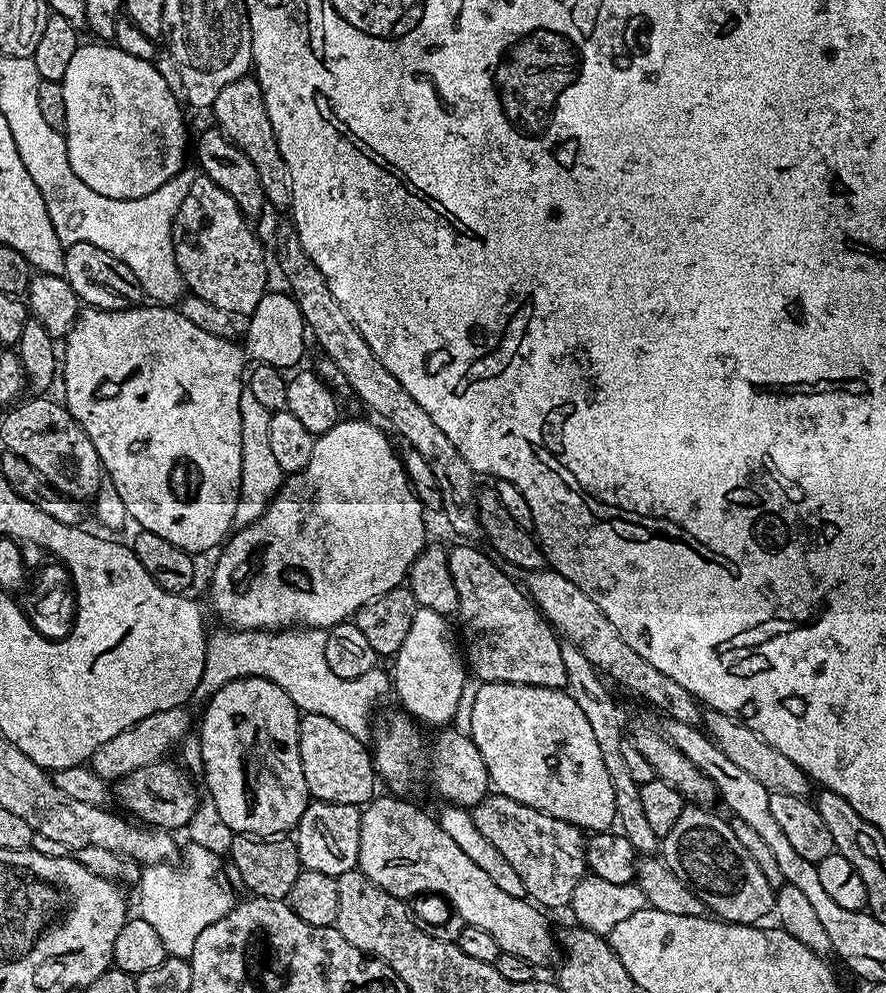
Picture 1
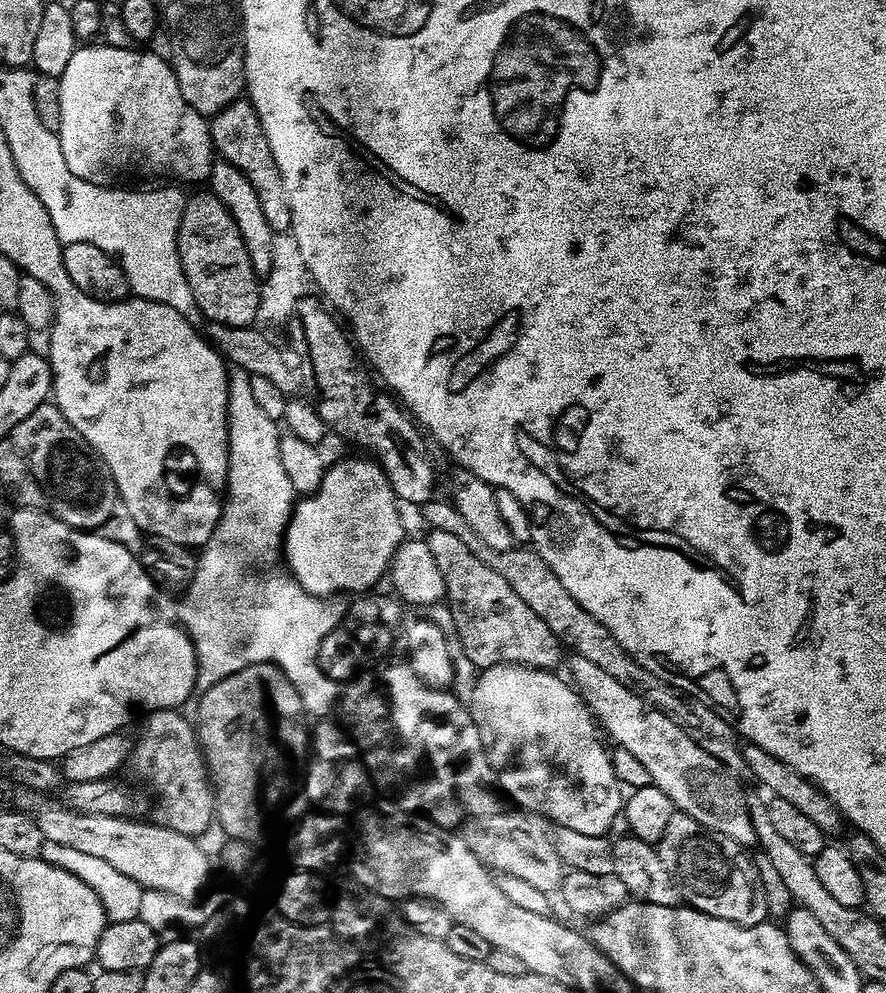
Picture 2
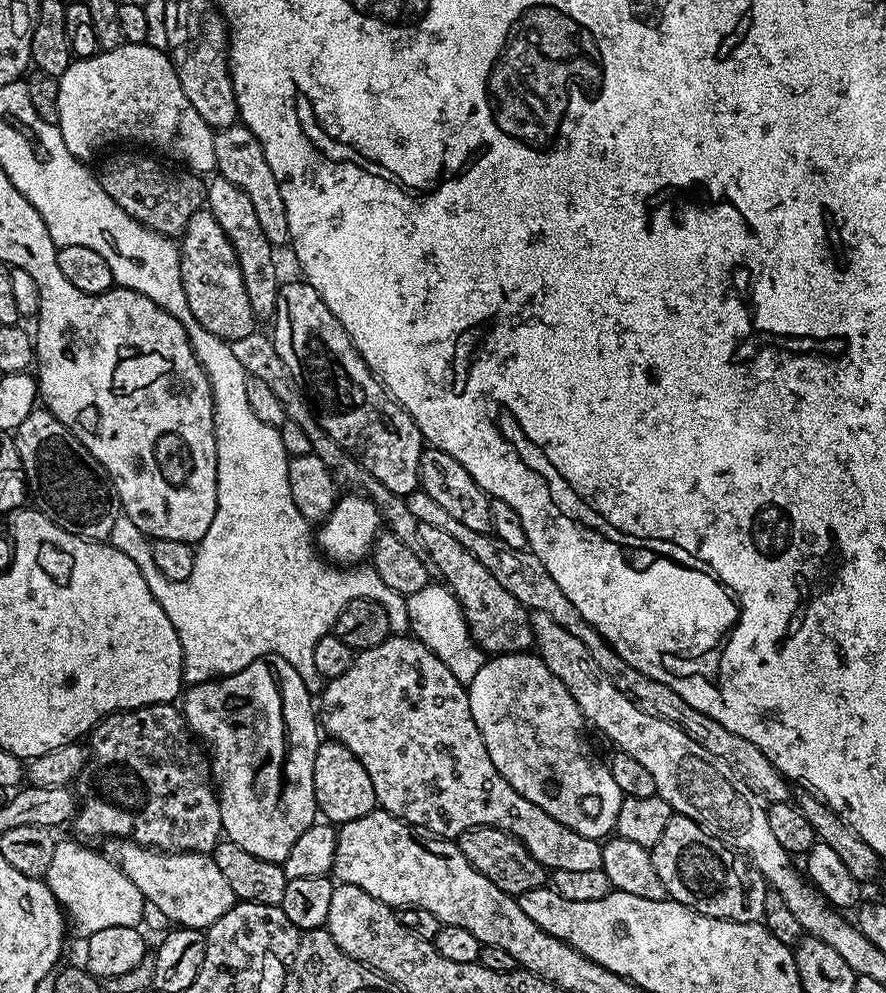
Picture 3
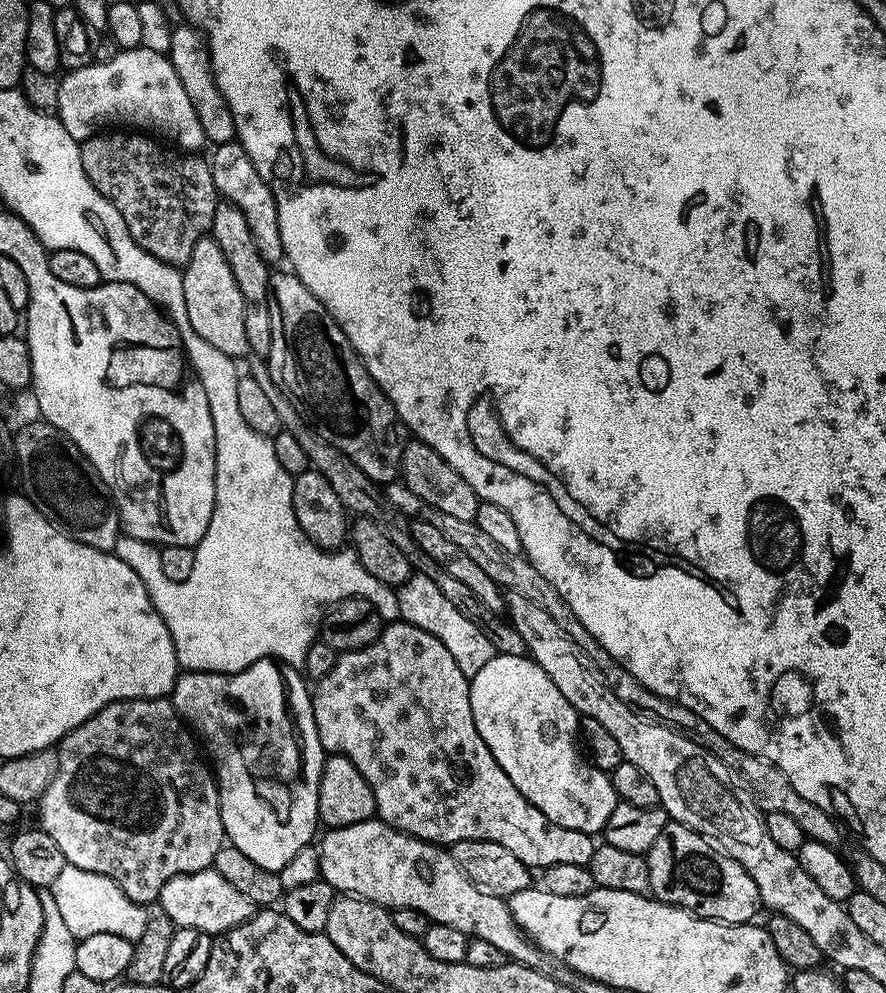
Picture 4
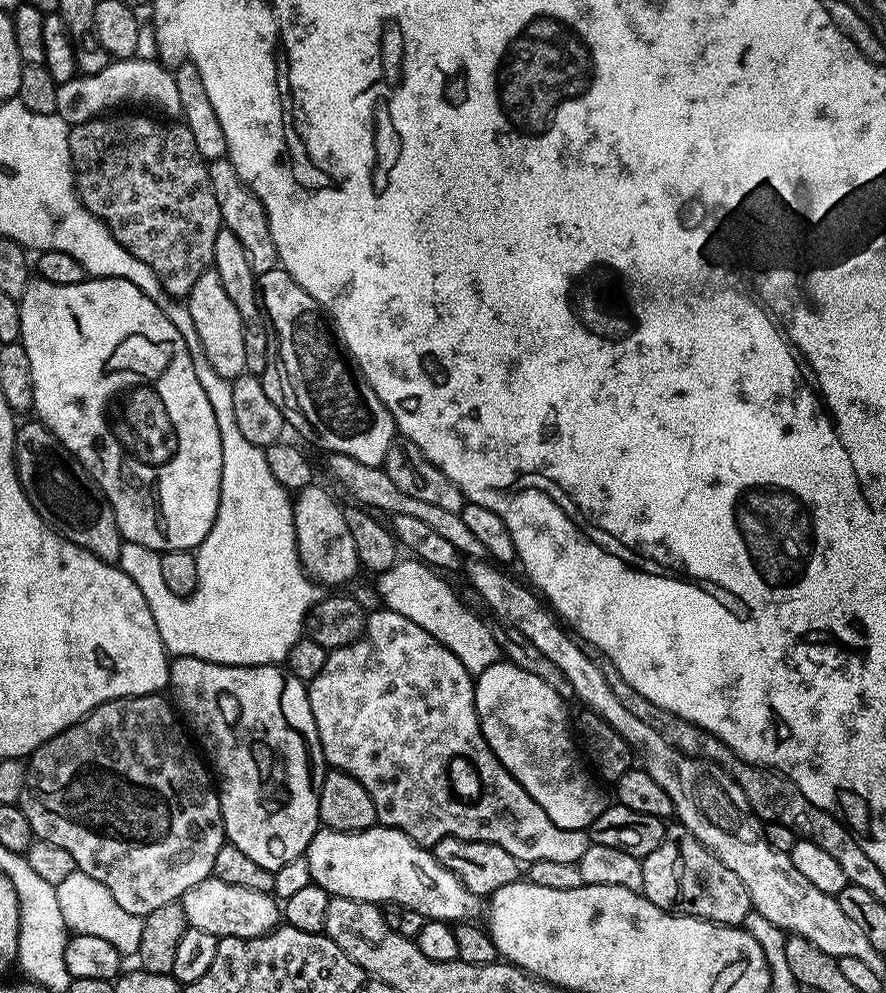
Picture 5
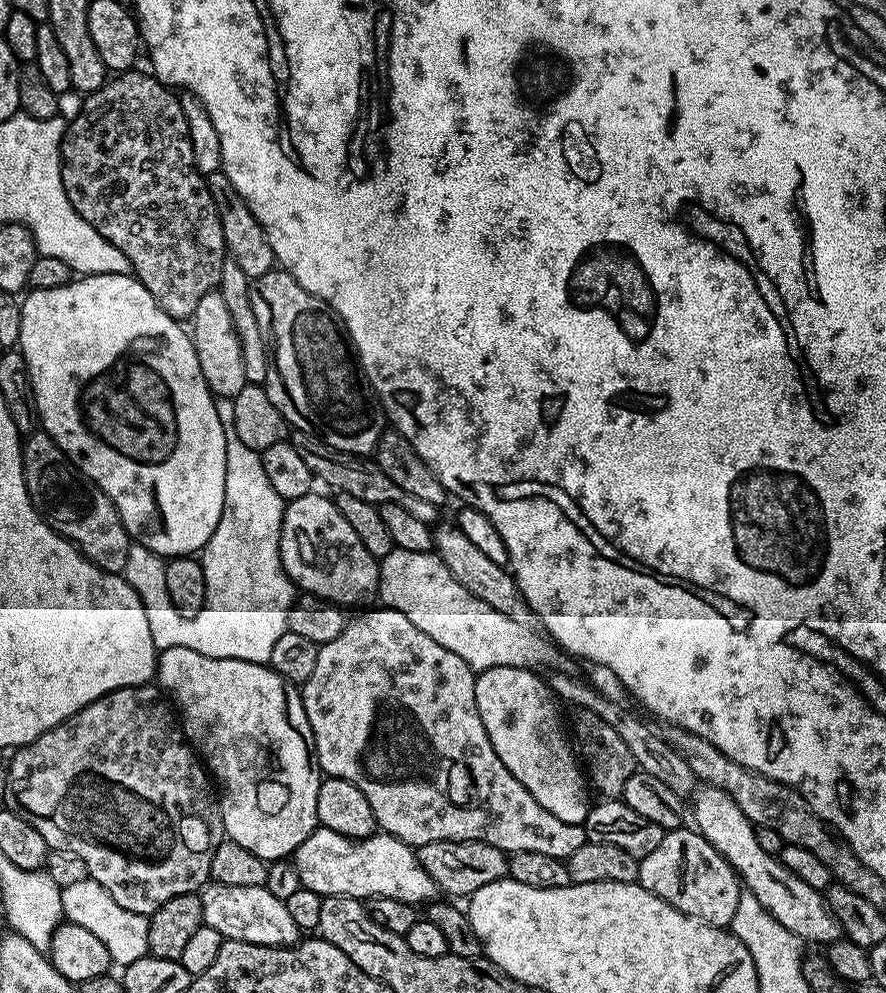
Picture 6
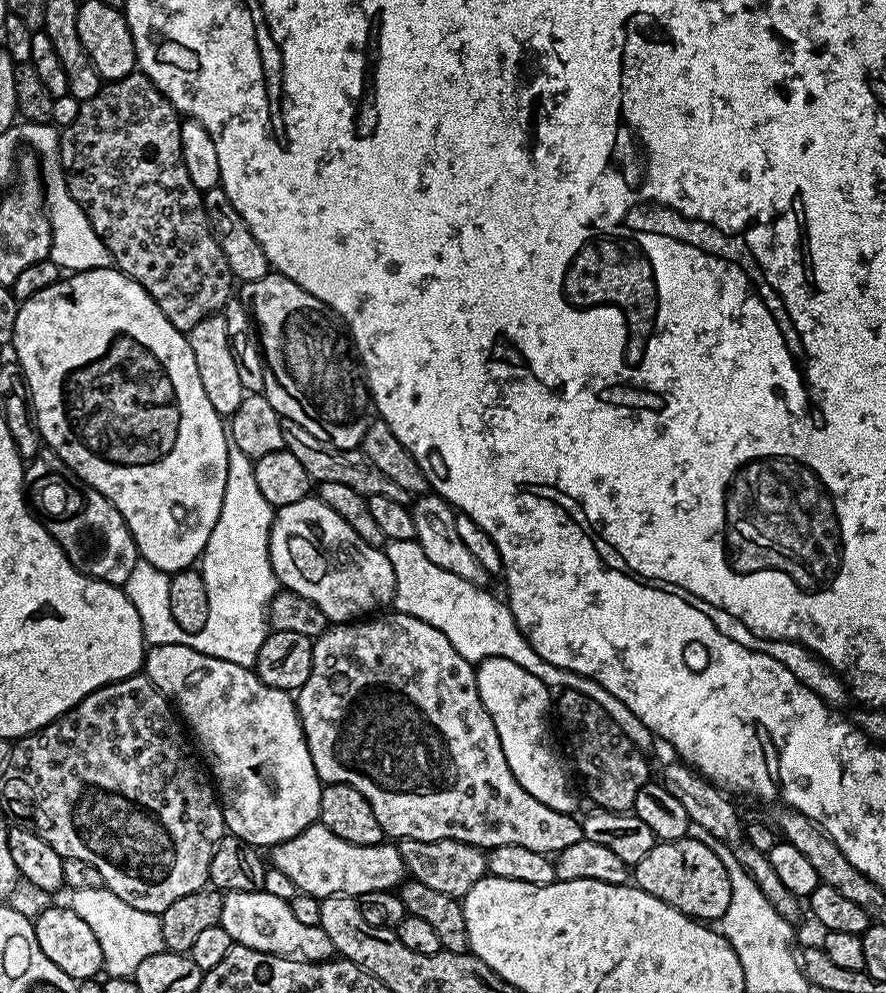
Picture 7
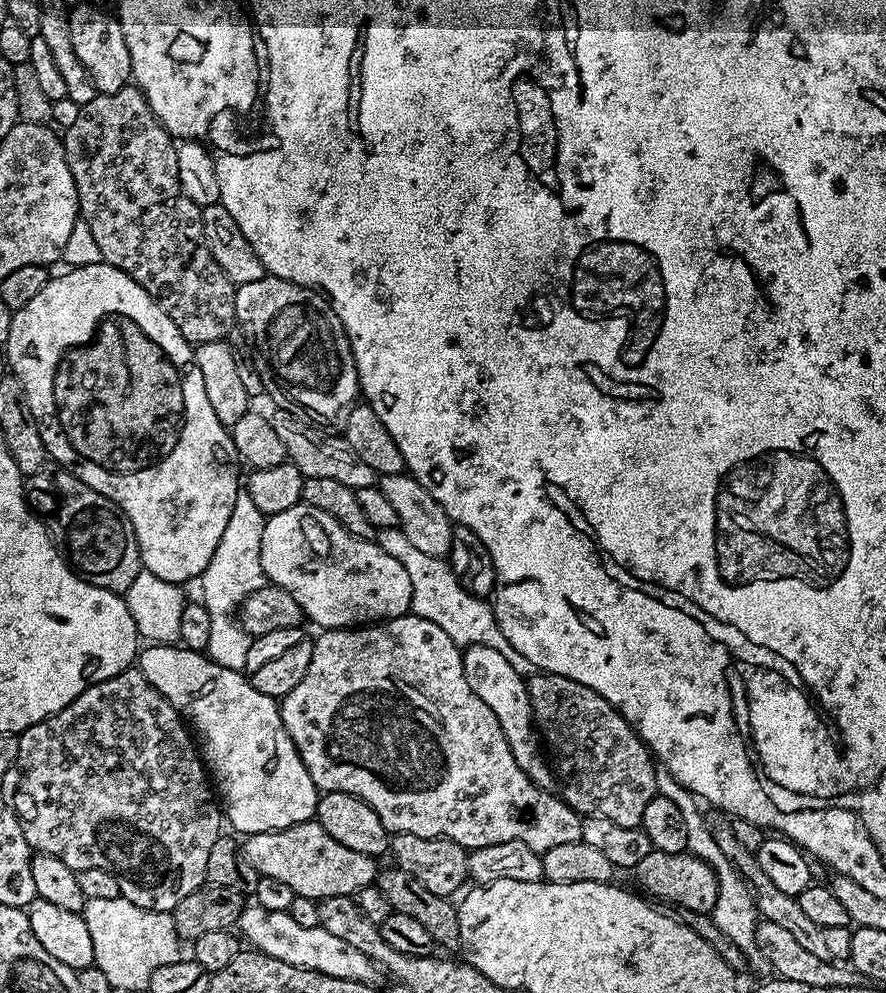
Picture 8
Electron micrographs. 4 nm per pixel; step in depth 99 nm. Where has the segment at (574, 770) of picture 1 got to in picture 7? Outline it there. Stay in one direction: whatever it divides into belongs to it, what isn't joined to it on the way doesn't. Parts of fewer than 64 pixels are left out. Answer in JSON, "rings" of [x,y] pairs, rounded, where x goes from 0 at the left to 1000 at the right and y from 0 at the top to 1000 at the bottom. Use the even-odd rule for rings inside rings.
{"rings":[[[571,663],[543,665],[537,673],[537,686],[544,711],[549,711],[549,719],[553,719],[558,735],[562,735],[571,771],[576,771],[576,779],[585,783],[585,792],[589,792],[594,800],[607,804],[612,812],[621,812],[621,816],[649,819],[650,798],[641,782],[642,770],[632,766],[632,757],[623,746],[623,733],[619,730],[619,717],[621,721],[625,709],[619,692],[607,687],[603,679]]]}

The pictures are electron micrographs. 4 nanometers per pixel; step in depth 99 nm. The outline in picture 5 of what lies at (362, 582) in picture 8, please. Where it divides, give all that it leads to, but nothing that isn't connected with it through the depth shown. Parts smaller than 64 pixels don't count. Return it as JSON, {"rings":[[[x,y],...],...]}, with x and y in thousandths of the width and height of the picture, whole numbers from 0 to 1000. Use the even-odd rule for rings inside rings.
{"rings":[[[353,485],[347,491],[339,492],[332,499],[330,517],[332,518],[332,538],[334,539],[336,558],[343,575],[352,581],[356,587],[362,590],[388,588],[392,584],[400,583],[402,576],[407,575],[404,550],[400,550],[400,542],[395,539],[395,530],[391,530],[386,508],[383,508],[368,492],[360,491],[359,487]]]}

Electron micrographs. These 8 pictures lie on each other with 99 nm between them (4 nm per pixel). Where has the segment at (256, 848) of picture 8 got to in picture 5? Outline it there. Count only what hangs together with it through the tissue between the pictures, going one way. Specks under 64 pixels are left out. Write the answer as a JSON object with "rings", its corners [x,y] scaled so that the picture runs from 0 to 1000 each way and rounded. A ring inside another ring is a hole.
{"rings":[[[421,832],[407,838],[379,838],[362,833],[354,840],[345,861],[352,889],[368,896],[371,903],[400,904],[426,912],[463,912],[463,916],[472,916],[480,926],[533,928],[541,918],[543,921],[543,903],[526,896],[480,851],[468,850],[447,834]]]}

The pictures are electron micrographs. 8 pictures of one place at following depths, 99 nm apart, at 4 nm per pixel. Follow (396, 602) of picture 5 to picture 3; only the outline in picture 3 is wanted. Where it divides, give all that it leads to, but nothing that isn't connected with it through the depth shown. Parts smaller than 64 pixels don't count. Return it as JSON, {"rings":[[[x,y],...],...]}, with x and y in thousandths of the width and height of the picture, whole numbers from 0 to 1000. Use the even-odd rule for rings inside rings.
{"rings":[[[485,586],[472,594],[472,598],[463,598],[460,613],[463,614],[463,636],[475,645],[481,652],[494,659],[494,664],[508,674],[508,679],[527,691],[535,687],[540,675],[544,675],[549,659],[537,649],[533,635],[528,632],[528,624],[520,614],[514,598],[500,586]]]}

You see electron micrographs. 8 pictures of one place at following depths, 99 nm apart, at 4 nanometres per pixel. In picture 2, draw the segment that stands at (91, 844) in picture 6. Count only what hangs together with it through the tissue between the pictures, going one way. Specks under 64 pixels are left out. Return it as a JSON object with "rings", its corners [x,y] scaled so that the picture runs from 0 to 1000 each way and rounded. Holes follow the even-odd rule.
{"rings":[[[192,713],[166,718],[165,725],[167,730],[149,750],[147,774],[155,787],[167,785],[166,793],[174,803],[170,829],[226,844],[242,830],[244,803],[218,726],[207,716]]]}

